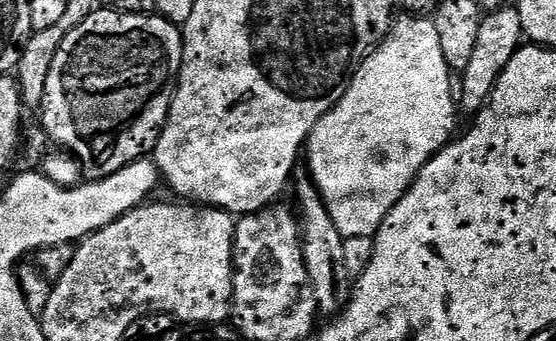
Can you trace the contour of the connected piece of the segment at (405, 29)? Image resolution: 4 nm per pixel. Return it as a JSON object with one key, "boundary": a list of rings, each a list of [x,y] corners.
{"boundary":[[[427,16],[400,17],[387,37],[358,63],[346,83],[345,96],[313,128],[305,147],[309,177],[344,238],[375,235],[387,213],[405,196],[420,168],[452,141],[457,102],[453,90],[451,94],[451,78],[453,71],[447,67],[445,52],[441,52],[434,21]]]}

